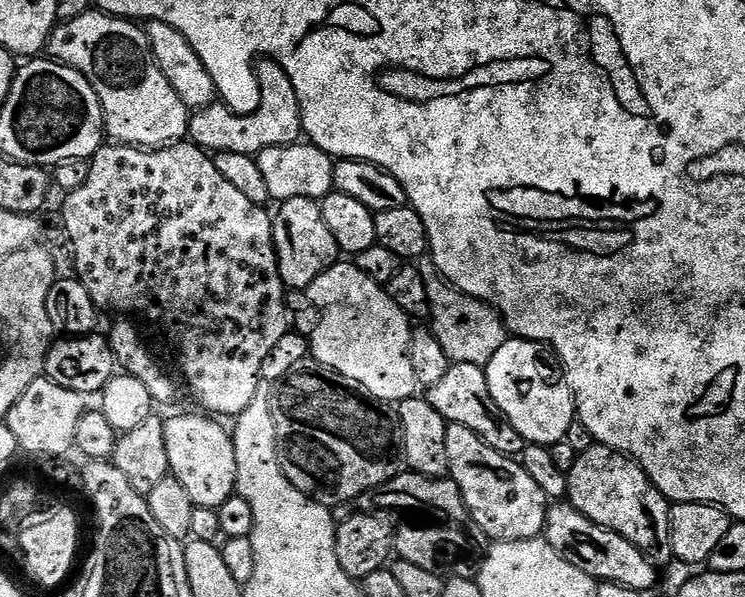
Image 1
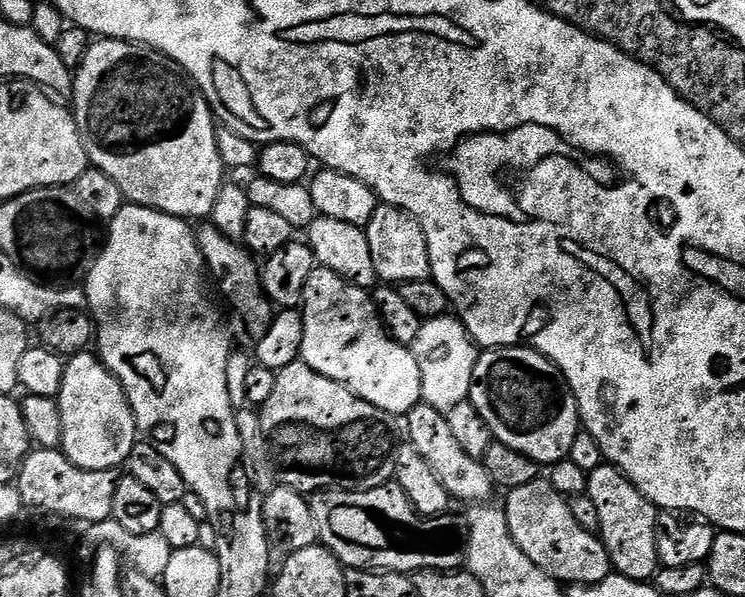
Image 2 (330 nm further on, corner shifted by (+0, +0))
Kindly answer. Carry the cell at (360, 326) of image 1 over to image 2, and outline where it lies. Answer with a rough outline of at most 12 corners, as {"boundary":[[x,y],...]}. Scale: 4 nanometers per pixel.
{"boundary":[[317,266],[303,363],[397,418],[421,403],[415,351],[365,289]]}

